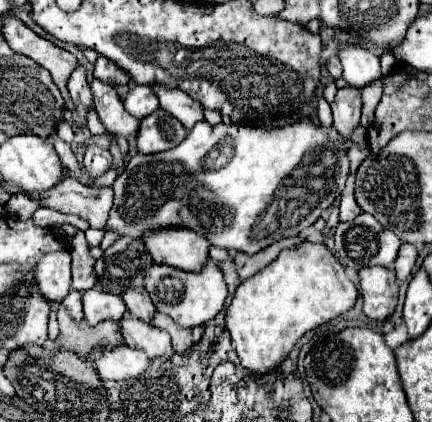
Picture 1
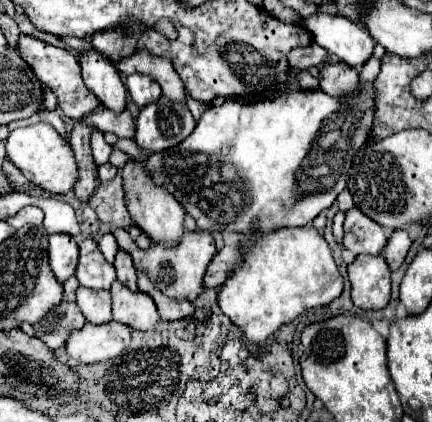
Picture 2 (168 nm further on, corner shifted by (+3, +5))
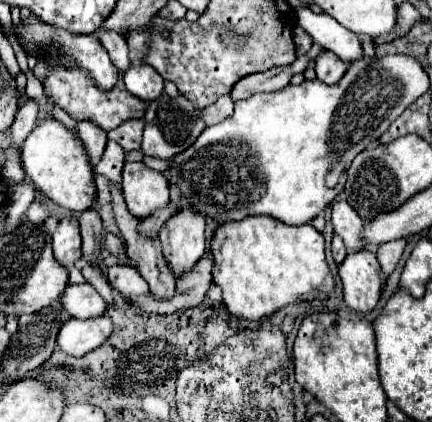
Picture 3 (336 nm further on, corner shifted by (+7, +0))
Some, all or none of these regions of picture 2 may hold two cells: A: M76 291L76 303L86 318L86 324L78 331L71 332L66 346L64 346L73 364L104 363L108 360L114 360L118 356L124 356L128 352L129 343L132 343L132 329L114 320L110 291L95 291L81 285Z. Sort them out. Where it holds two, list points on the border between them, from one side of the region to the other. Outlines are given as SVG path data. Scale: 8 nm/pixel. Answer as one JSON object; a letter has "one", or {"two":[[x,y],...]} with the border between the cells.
{"A":{"two":[[113,319],[106,323],[98,324],[86,322]]}}

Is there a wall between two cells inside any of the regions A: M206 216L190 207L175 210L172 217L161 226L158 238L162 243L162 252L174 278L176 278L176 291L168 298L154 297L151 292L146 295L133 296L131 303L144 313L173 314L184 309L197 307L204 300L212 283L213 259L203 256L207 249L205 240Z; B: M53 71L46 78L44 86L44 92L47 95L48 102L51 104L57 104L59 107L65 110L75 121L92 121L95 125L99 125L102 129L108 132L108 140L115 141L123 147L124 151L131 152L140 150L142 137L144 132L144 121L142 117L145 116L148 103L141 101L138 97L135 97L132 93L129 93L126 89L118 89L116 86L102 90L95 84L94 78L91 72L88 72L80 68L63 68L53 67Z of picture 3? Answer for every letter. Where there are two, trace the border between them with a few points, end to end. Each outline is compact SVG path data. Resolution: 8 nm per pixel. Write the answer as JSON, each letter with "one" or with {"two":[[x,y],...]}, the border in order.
{"A":{"two":[[203,256],[189,269],[176,278]]},"B":{"two":[[141,119],[132,118],[125,120],[115,128],[107,131]]}}

